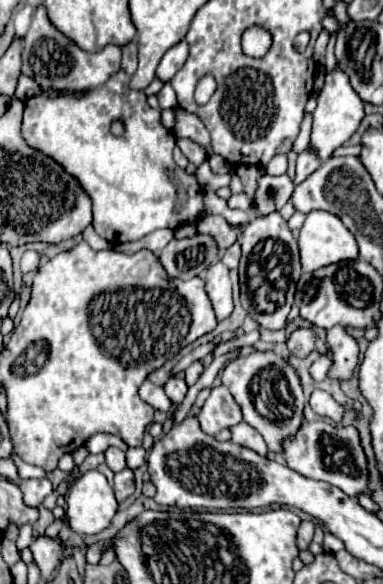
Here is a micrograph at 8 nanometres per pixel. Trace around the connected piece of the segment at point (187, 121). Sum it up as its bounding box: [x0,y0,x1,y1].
[173,108,213,158]

